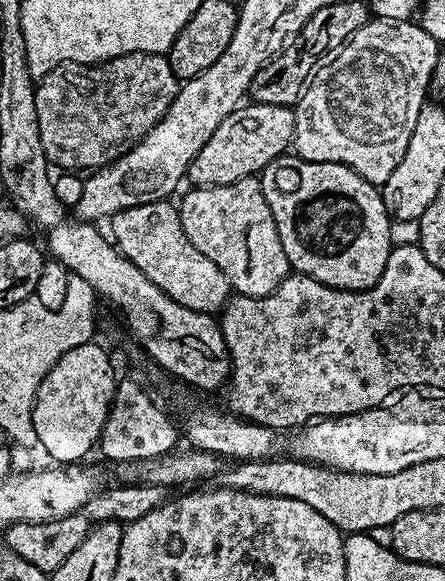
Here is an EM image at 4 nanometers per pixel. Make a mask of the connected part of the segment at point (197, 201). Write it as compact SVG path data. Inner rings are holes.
M257 176L239 178L239 182L231 182L227 186L211 186L210 188L188 189L182 200L179 200L179 215L183 234L191 238L191 246L199 250L199 254L207 254L219 270L227 278L230 289L242 296L266 296L279 287L291 269L287 262L287 254L283 254L283 242L279 242L279 230L275 230L275 218L271 218L271 206L267 206L267 198L263 198L261 181Z

